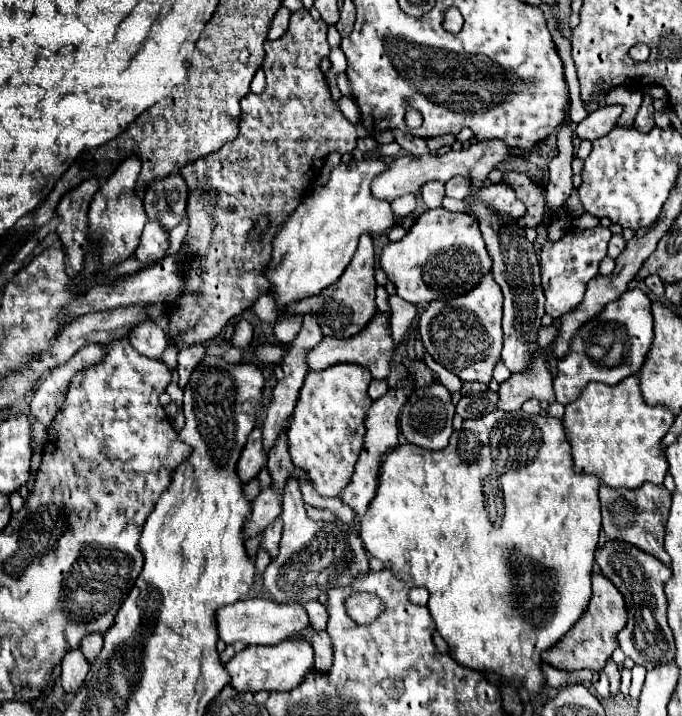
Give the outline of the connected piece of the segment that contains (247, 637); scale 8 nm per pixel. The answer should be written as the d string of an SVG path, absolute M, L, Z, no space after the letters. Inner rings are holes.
M247 598L235 604L223 606L215 612L217 634L225 644L241 640L245 644L277 644L291 636L297 636L303 628L309 626L309 616L301 604L279 604L265 598Z

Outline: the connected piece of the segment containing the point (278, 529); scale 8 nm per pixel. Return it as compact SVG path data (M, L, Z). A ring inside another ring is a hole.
M277 518L277 520L271 522L271 524L263 530L263 534L261 534L261 548L263 548L271 558L277 556L279 542L281 542L281 532L283 532L283 520Z

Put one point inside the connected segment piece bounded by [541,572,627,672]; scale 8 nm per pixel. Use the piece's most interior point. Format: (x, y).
(595, 638)

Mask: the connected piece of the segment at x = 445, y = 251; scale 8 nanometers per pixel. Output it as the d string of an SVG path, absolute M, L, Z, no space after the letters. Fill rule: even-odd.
M445 208L427 210L415 218L415 224L401 240L383 246L379 264L395 284L397 296L411 304L427 304L431 300L465 294L477 286L481 276L491 272L491 260L477 218L465 212L449 212Z

